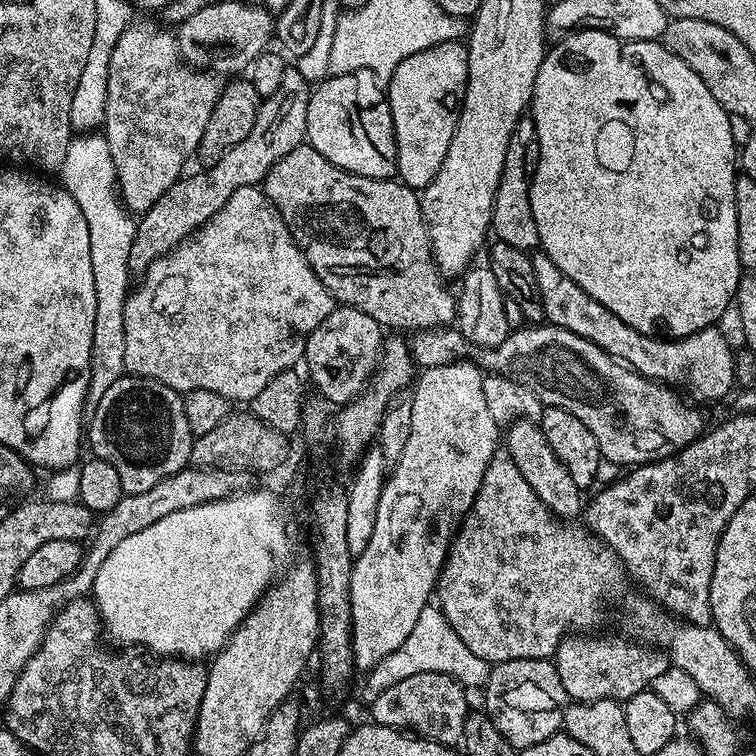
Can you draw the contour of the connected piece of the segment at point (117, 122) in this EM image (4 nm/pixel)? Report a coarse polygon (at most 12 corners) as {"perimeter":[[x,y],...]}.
{"perimeter":[[137,19],[110,54],[102,134],[125,208],[185,175],[220,97]]}

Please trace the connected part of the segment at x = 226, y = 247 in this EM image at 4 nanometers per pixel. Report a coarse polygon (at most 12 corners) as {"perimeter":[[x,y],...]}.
{"perimeter":[[259,187],[124,301],[125,373],[251,402],[334,301]]}

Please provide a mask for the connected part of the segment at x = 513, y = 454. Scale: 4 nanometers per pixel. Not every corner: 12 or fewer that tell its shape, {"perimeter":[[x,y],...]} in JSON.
{"perimeter":[[534,420],[506,428],[506,454],[552,511],[572,522],[582,490]]}

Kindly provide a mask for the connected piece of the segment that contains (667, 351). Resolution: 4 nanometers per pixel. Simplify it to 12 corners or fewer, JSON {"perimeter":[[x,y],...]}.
{"perimeter":[[531,258],[547,323],[696,400],[734,388],[719,327],[647,336]]}

